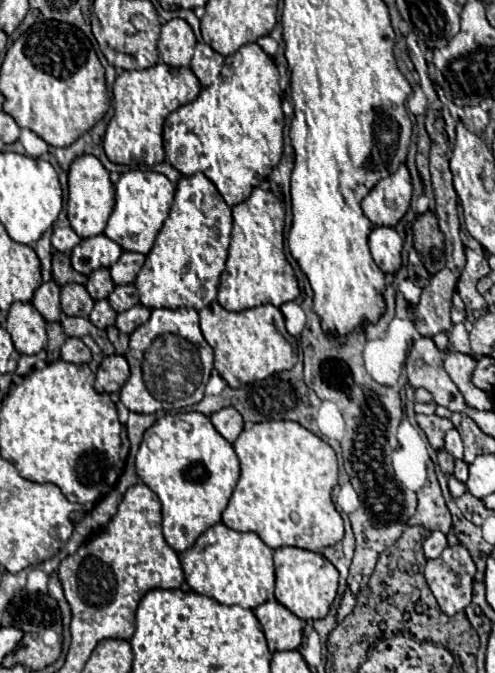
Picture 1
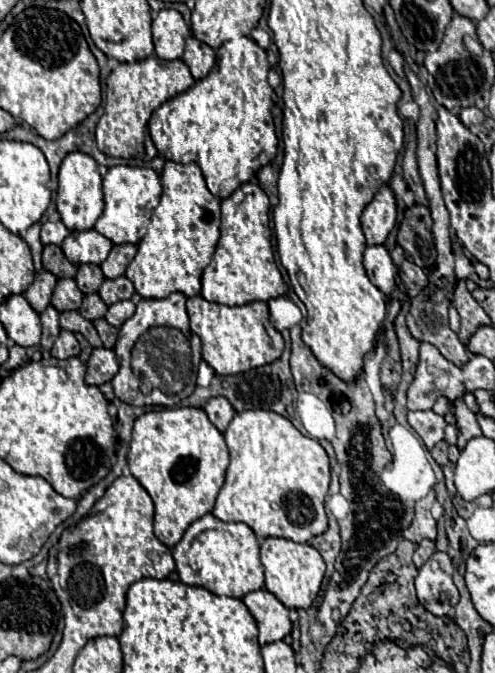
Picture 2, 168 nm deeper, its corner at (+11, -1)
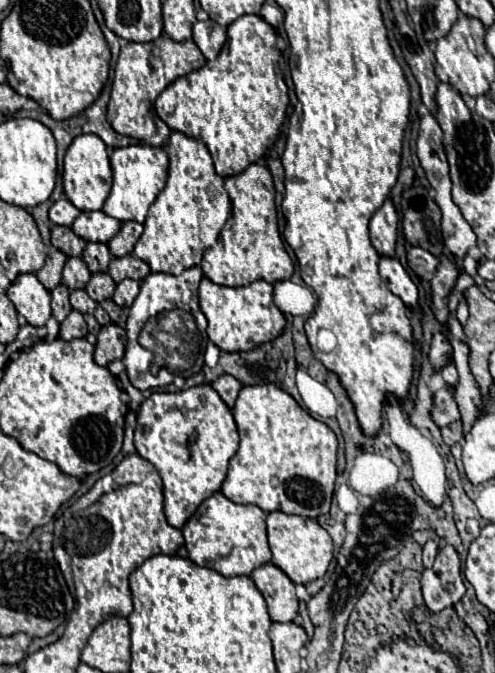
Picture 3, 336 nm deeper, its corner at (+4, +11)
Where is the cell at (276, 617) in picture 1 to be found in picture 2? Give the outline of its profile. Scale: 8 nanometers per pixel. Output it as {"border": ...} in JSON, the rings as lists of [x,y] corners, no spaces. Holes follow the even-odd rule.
{"border":[[[261,588],[257,592],[249,592],[243,596],[243,602],[257,620],[261,646],[283,640],[291,632],[289,608],[285,608],[269,590]]]}

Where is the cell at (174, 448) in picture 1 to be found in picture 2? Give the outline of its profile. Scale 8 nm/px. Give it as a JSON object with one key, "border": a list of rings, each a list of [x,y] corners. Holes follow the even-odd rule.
{"border":[[[169,408],[169,410],[151,410],[145,412],[135,420],[133,426],[133,438],[129,444],[127,462],[131,468],[131,474],[139,480],[139,484],[149,492],[153,498],[153,504],[157,506],[155,512],[155,536],[169,548],[173,548],[185,530],[213,510],[215,498],[225,482],[225,470],[229,466],[229,452],[227,444],[223,440],[223,434],[211,424],[211,420],[205,416],[203,408]]]}

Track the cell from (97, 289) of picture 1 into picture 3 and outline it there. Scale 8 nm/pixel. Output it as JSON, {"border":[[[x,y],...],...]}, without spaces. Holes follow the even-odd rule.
{"border":[[[88,244],[84,248],[82,260],[86,262],[86,266],[92,274],[98,274],[98,272],[108,270],[108,264],[110,264],[112,256],[110,256],[110,250],[108,250],[106,244]]]}

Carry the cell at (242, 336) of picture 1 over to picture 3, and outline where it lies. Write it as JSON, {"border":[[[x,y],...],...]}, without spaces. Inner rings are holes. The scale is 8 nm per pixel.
{"border":[[[202,278],[200,288],[200,310],[204,312],[208,320],[208,338],[224,352],[248,352],[252,348],[258,348],[260,344],[266,344],[274,340],[272,330],[272,284],[264,280],[256,280],[248,286],[242,288],[228,288],[228,286],[218,286],[210,282],[208,278]]]}

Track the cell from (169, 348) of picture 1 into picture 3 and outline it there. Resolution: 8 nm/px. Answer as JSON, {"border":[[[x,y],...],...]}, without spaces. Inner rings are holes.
{"border":[[[200,266],[184,270],[180,276],[148,274],[142,280],[140,294],[130,306],[126,332],[128,344],[122,358],[132,386],[138,390],[162,388],[172,384],[176,376],[190,378],[204,366],[204,340],[192,314],[192,304],[198,302],[196,290],[202,280]]]}

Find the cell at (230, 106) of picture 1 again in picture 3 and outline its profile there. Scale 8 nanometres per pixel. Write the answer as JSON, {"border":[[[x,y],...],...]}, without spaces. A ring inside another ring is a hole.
{"border":[[[254,14],[240,16],[228,26],[228,40],[216,60],[174,80],[154,104],[170,130],[194,136],[208,146],[216,174],[222,178],[248,168],[278,140],[286,106],[288,88],[278,76],[276,32]]]}

